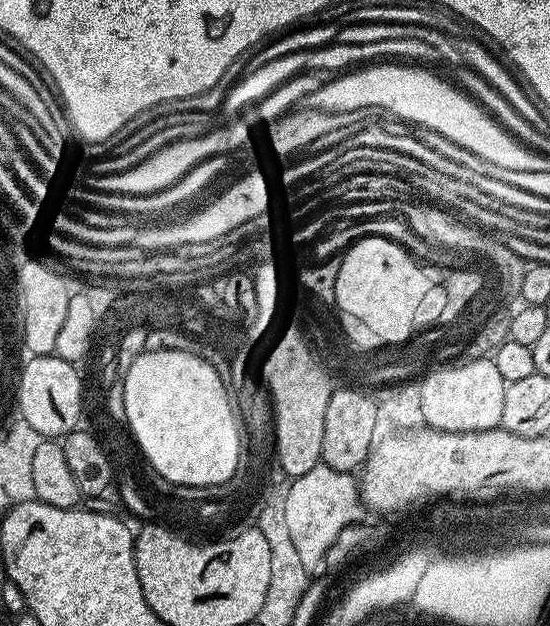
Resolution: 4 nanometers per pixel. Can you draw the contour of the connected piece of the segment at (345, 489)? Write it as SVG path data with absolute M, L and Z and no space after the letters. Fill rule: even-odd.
M321 464L291 479L290 485L288 494L283 495L287 528L304 569L315 572L324 557L333 553L341 533L350 525L365 521L366 507L360 497L358 478L355 473L338 472L338 468Z

